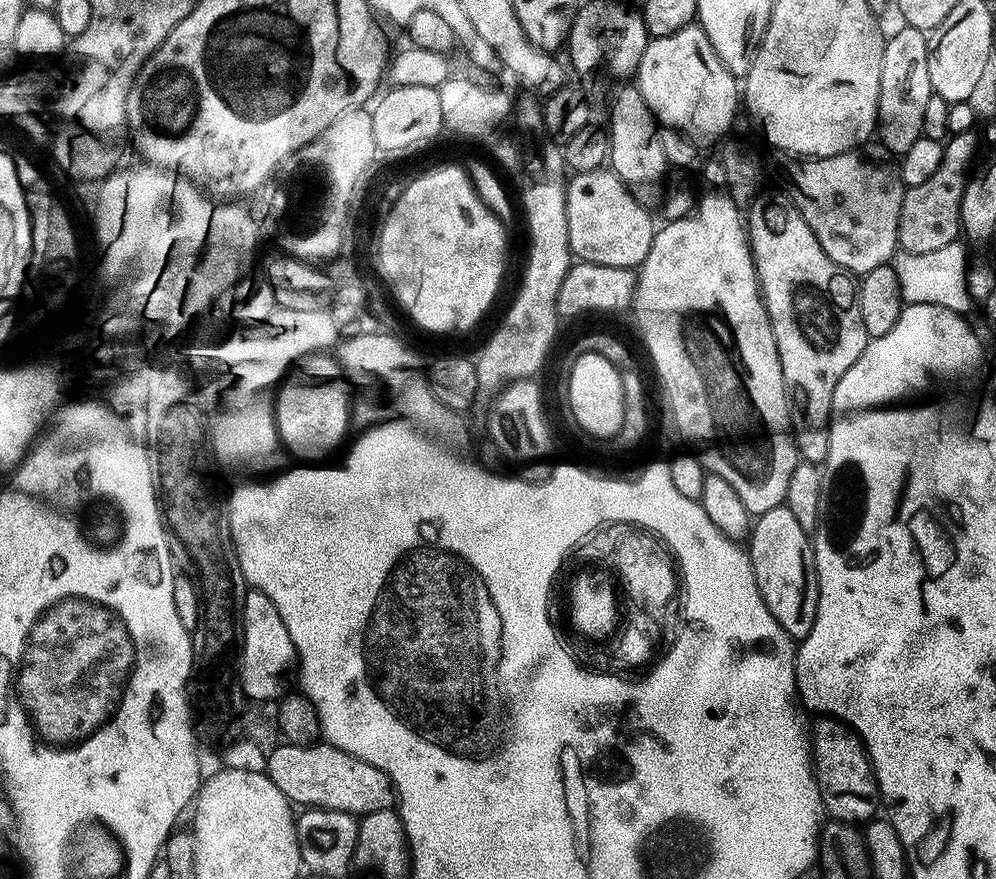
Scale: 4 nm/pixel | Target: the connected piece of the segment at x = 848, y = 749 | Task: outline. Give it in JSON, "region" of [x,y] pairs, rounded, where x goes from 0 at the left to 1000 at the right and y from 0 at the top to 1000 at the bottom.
{"region":[[[827,817],[824,820],[817,828],[815,853],[830,927],[839,935],[871,935],[881,927],[880,910],[882,915],[880,881],[876,876],[871,852],[862,834],[847,820],[838,817]]]}

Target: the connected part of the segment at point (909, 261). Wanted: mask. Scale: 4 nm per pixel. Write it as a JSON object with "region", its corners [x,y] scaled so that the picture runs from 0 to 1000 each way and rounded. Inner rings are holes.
{"region":[[[961,275],[954,280],[946,280],[946,284],[934,284],[934,289],[914,289],[907,284],[901,286],[899,307],[904,317],[904,336],[908,346],[937,346],[952,350],[955,355],[972,357],[978,350],[978,342],[972,329],[972,307],[974,295],[968,288],[967,276]],[[920,309],[928,315],[924,319],[924,332],[920,329]]]}

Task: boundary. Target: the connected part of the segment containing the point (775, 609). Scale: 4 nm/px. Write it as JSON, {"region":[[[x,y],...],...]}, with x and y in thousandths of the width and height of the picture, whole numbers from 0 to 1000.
{"region":[[[790,576],[769,580],[758,588],[749,614],[749,627],[755,636],[757,658],[769,685],[769,694],[777,699],[781,712],[789,717],[796,729],[802,730],[813,721],[821,694],[821,658],[816,615]]]}

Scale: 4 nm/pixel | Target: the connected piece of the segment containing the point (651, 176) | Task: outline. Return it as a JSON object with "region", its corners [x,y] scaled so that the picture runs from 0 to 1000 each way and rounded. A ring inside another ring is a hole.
{"region":[[[638,94],[623,96],[627,97],[614,109],[614,124],[610,127],[608,140],[612,190],[641,231],[652,239],[659,239],[667,231],[669,201],[673,196],[669,175],[665,175],[663,146]]]}

